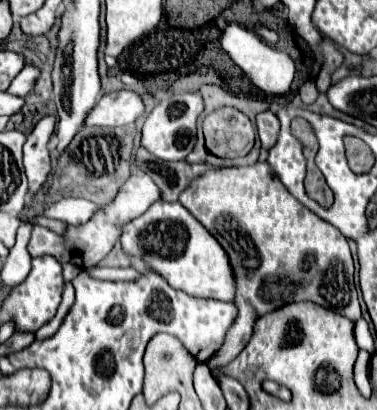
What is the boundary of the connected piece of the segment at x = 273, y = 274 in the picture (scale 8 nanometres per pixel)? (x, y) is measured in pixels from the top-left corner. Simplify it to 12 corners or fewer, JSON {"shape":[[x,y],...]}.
{"shape":[[265,162],[205,172],[179,202],[225,248],[239,312],[309,300],[361,318],[347,238]]}

